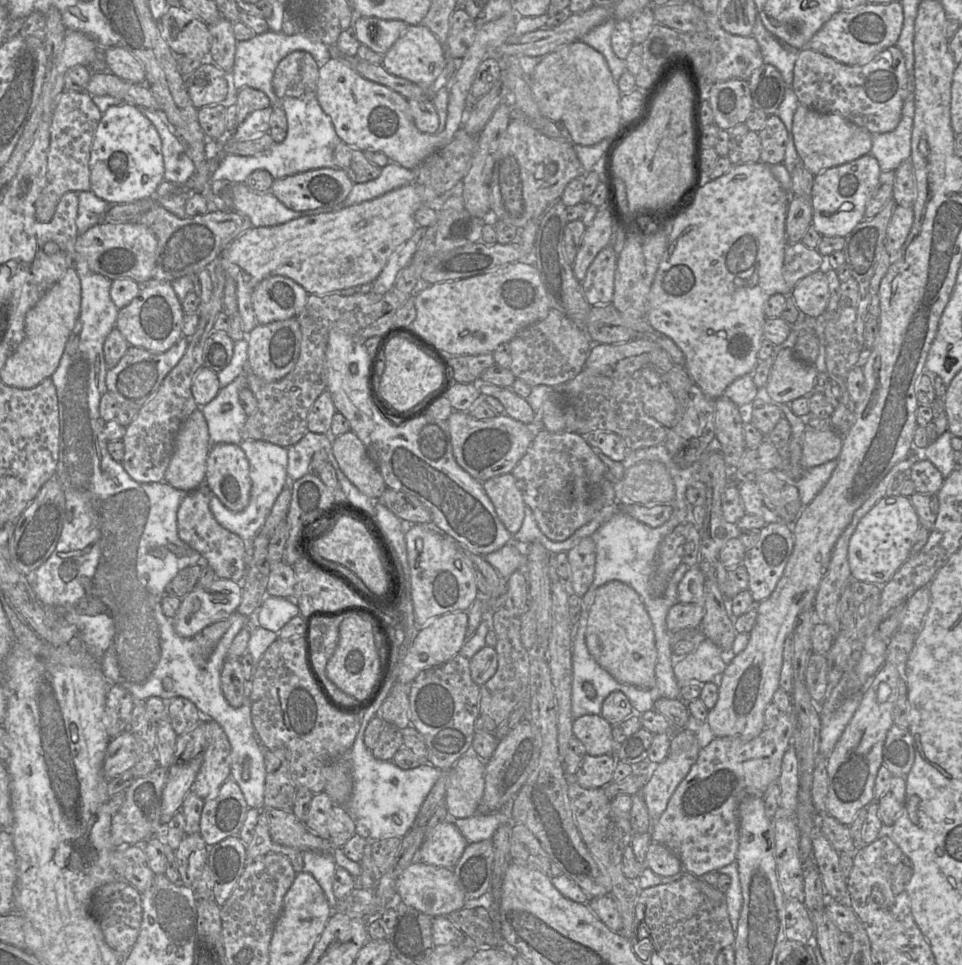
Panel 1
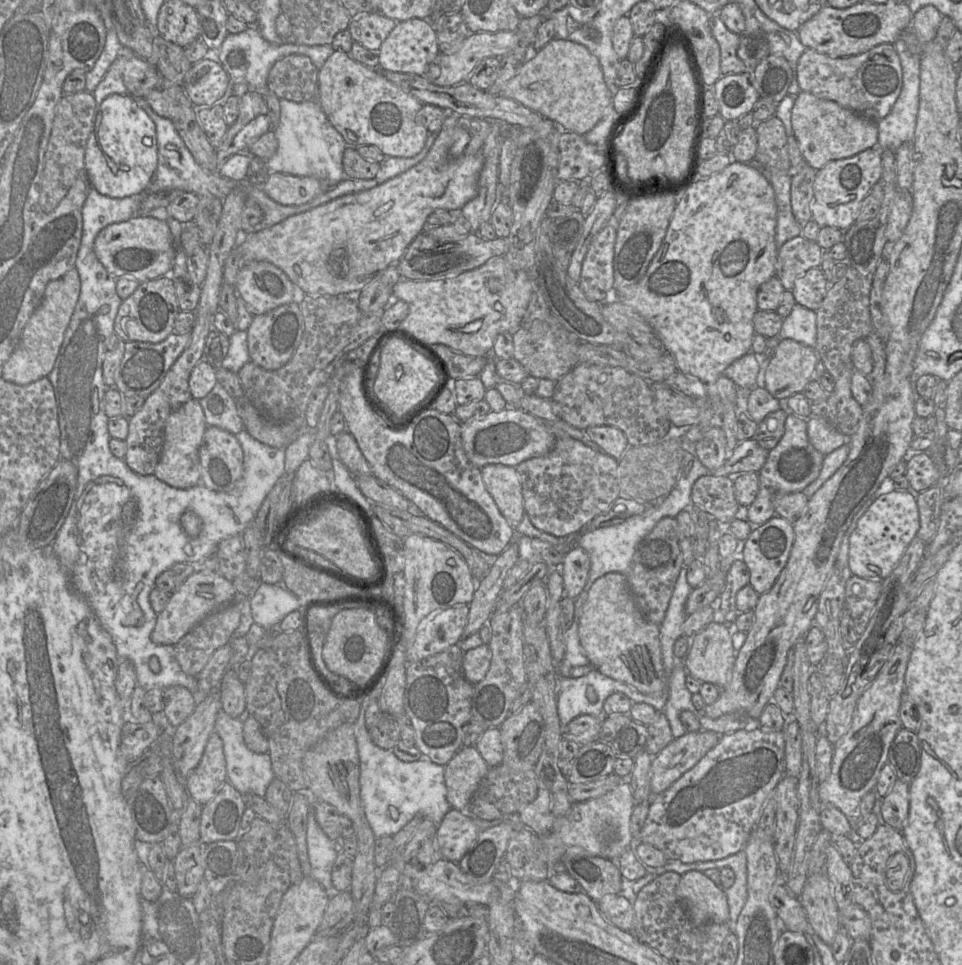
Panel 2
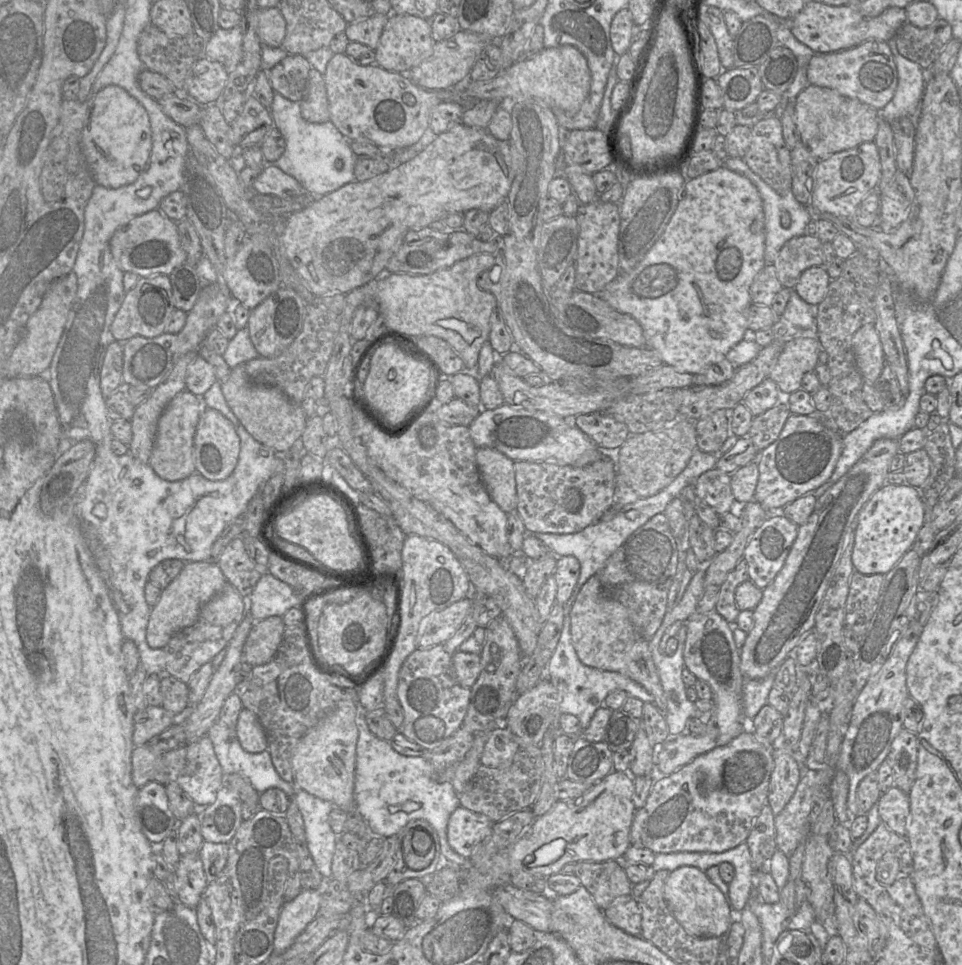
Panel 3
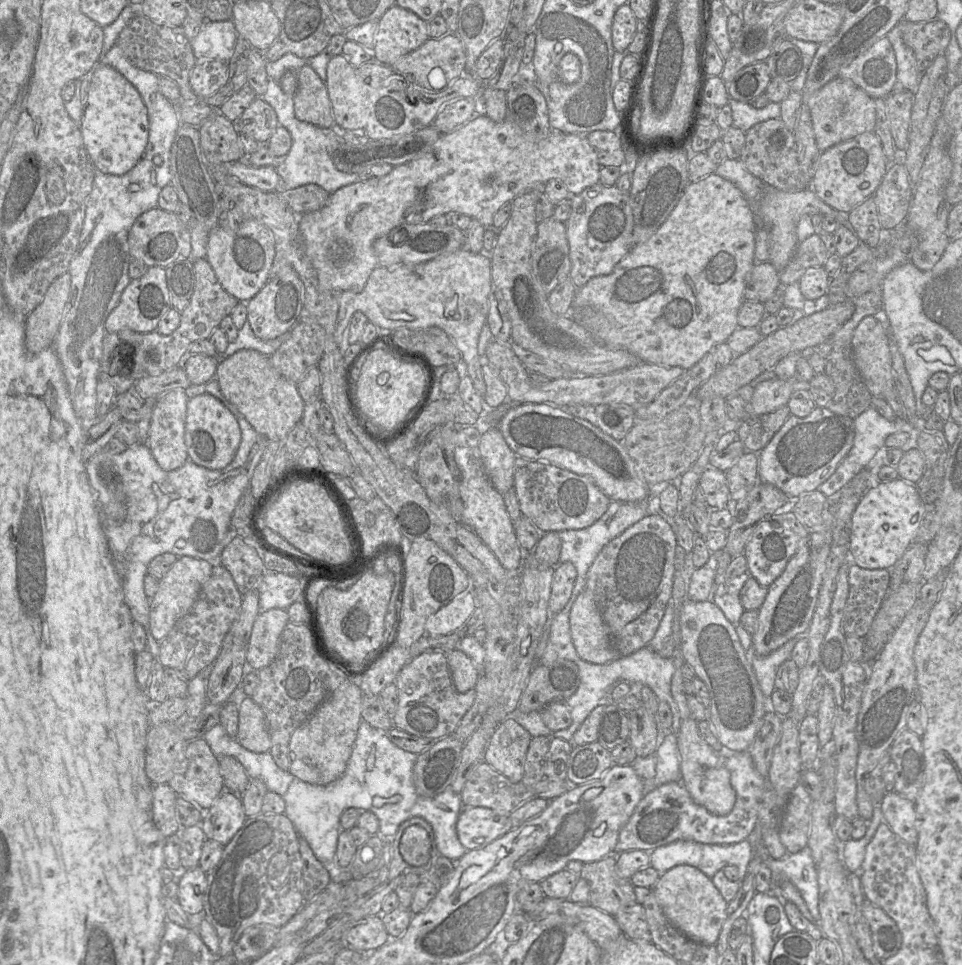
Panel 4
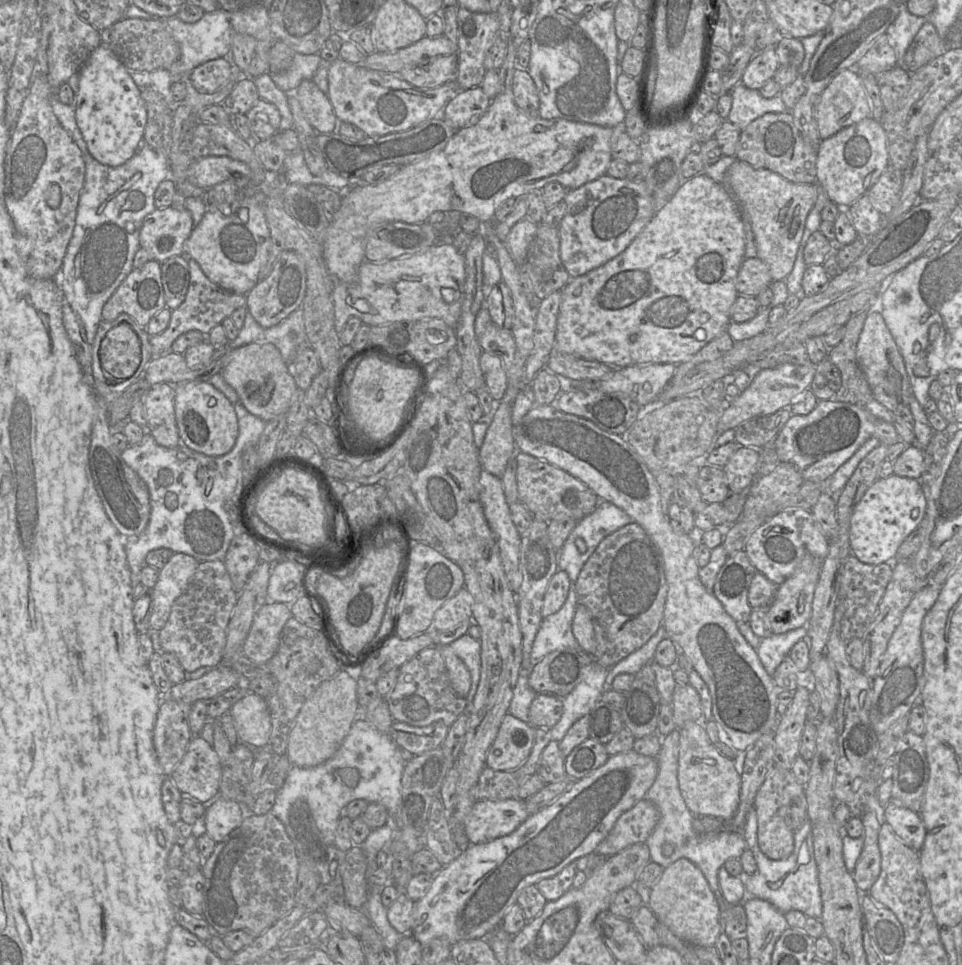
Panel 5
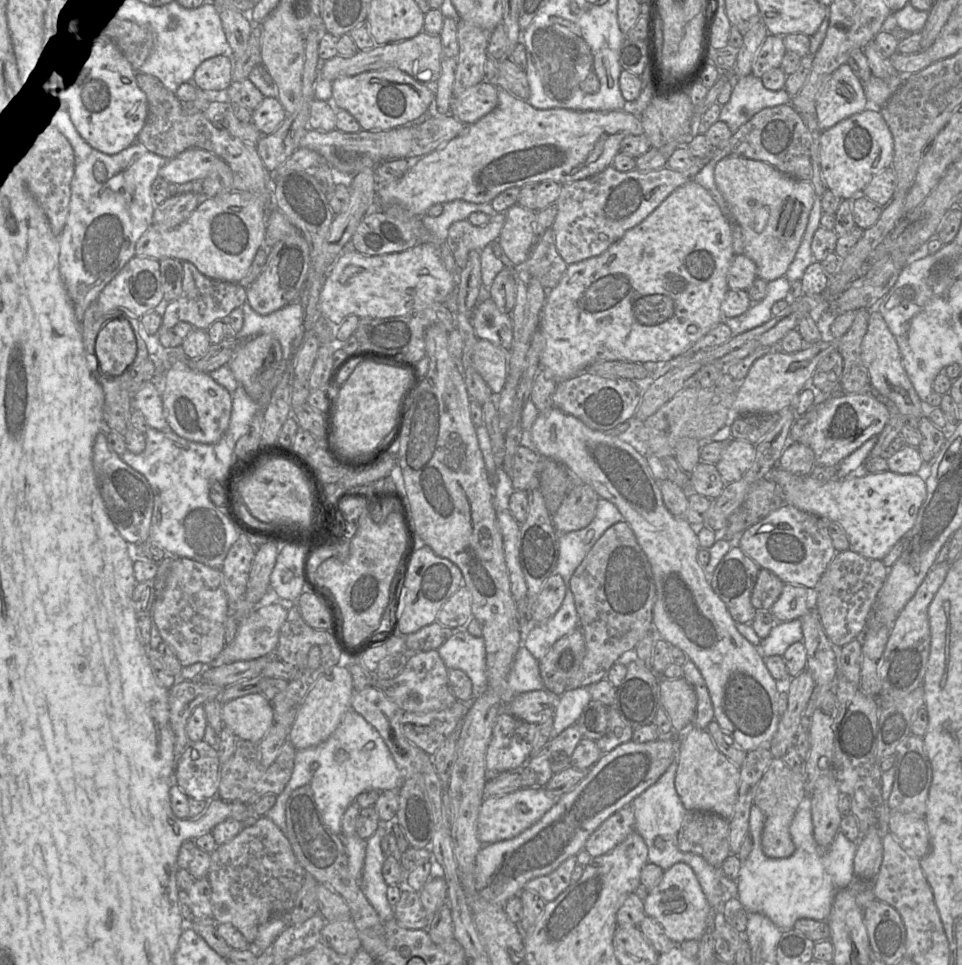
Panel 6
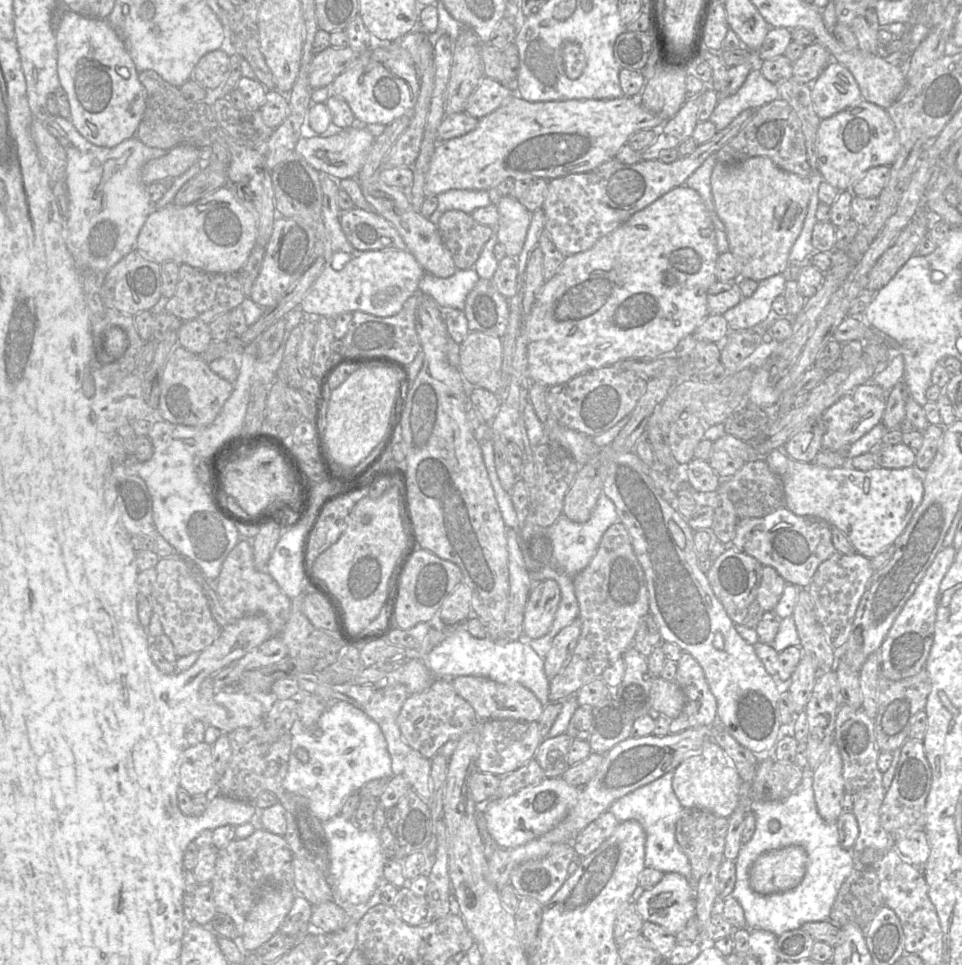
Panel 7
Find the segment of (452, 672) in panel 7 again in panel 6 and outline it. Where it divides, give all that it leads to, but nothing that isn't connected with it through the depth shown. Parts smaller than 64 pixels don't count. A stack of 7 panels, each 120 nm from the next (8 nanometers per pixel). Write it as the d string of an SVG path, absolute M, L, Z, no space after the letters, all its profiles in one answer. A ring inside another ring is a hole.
M467 631L454 633L437 651L449 670L462 670L471 679L473 700L486 691L486 652L482 637L474 637ZM521 645L516 652L506 688L502 693L502 704L507 706L517 695L537 690L545 690L539 671L539 661Z

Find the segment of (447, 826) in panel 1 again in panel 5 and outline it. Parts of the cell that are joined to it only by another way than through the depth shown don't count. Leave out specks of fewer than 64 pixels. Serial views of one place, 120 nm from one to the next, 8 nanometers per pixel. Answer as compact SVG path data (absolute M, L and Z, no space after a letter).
M479 800L465 820L464 831L470 844L484 843L512 833L529 816L523 800Z

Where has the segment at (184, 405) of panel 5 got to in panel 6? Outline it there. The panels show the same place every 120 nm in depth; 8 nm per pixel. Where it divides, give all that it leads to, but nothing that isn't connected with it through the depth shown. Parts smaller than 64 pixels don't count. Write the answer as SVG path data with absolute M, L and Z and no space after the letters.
M176 362L166 371L162 403L170 429L181 438L202 444L215 444L229 427L232 394L209 373L195 371Z

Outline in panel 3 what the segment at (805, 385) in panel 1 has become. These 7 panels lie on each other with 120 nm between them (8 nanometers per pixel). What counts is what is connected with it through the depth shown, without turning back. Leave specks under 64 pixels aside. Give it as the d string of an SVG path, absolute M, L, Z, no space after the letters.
M796 337L784 343L768 376L777 384L783 396L801 389L803 376L814 371L818 364L819 351L820 343L816 338Z

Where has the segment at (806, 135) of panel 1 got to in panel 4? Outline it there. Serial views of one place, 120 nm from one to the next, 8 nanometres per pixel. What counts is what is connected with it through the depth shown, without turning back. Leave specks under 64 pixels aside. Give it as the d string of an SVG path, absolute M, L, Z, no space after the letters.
M835 77L829 81L810 97L808 106L815 140L821 152L862 133L874 131L876 121L874 99L848 79Z

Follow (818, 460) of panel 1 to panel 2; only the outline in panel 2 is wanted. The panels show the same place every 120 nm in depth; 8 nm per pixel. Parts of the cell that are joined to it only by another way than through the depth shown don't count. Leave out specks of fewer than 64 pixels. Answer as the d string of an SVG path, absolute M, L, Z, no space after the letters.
M809 417L807 435L810 443L823 455L848 443L847 436L837 430L826 417Z

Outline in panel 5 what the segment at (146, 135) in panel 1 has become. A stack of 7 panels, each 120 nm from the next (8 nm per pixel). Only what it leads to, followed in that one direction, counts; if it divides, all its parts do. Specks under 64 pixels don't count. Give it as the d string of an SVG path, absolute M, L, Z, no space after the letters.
M99 45L79 72L78 90L72 103L76 122L91 156L101 164L117 167L132 158L143 141L147 110L140 89L129 70L107 47Z

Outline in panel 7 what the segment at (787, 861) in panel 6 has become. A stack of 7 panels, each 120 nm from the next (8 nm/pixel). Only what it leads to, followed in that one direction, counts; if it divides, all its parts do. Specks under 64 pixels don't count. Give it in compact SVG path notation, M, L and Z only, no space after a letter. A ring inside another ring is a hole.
M772 753L758 755L759 763L751 782L751 811L755 815L756 827L751 840L742 844L738 856L734 860L736 867L736 882L731 893L744 910L746 928L761 929L775 934L799 929L807 922L829 920L831 908L838 891L847 877L857 866L857 857L852 850L843 848L839 841L836 823L827 823L817 810L812 772L803 768L803 777L792 794L783 800L772 801L766 797L767 776L775 759ZM777 820L780 828L772 833L769 822ZM788 846L800 846L807 853L806 872L802 881L793 889L762 895L754 892L749 885L749 871L755 860L765 852L779 850Z

